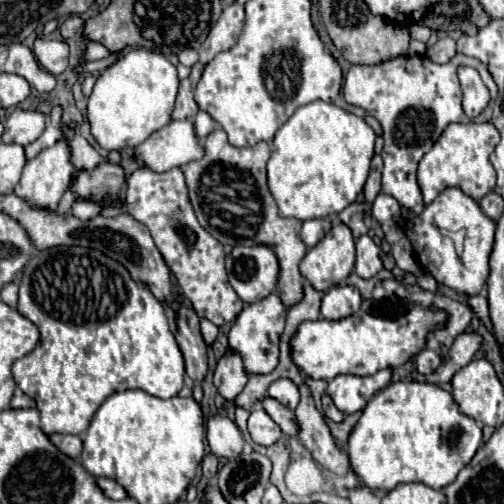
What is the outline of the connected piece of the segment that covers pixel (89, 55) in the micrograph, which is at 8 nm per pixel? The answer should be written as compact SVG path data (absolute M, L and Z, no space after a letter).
M90 43L90 47L86 49L86 59L88 61L96 61L96 59L104 59L108 57L110 51L102 45L102 43Z

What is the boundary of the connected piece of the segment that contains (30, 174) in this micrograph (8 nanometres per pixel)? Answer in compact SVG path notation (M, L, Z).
M58 141L54 147L48 147L26 161L14 193L20 195L20 199L28 199L32 207L52 207L52 211L56 211L60 197L72 181L72 173L70 149L66 141Z

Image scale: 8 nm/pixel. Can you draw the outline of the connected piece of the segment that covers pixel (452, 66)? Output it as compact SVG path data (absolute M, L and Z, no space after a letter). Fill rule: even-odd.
M456 53L450 63L434 63L428 57L398 57L392 61L382 61L378 65L352 65L344 79L344 99L350 105L366 109L368 115L376 117L382 125L384 137L384 169L382 169L382 191L392 195L402 207L410 213L418 215L424 209L422 191L416 181L418 161L432 149L434 141L442 135L442 131L450 123L468 123L470 119L462 111L460 83L456 77L456 69L460 65L470 65L480 71L482 81L490 89L492 101L486 111L480 115L480 121L486 123L492 117L492 105L496 99L496 83L490 71L480 63L480 59L472 59L468 55ZM424 129L424 131L422 131Z

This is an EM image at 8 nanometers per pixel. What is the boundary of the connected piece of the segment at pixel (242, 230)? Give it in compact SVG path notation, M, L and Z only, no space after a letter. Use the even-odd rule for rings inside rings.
M216 129L212 131L206 141L204 141L204 149L206 155L198 161L190 161L184 169L186 175L186 183L188 183L188 191L190 191L190 201L192 207L196 211L196 217L200 221L200 225L212 235L216 237L222 245L246 245L246 247L254 247L254 245L268 245L274 247L274 253L280 261L280 277L278 277L278 295L284 303L284 307L294 307L296 303L300 303L302 299L302 275L298 271L298 265L302 261L302 257L306 255L306 245L300 239L300 227L302 221L300 219L286 219L278 215L278 207L276 201L272 199L272 193L268 191L266 185L266 161L270 157L270 145L268 143L258 143L256 147L246 147L246 149L238 149L234 145L228 143L226 139L226 131L224 129Z

